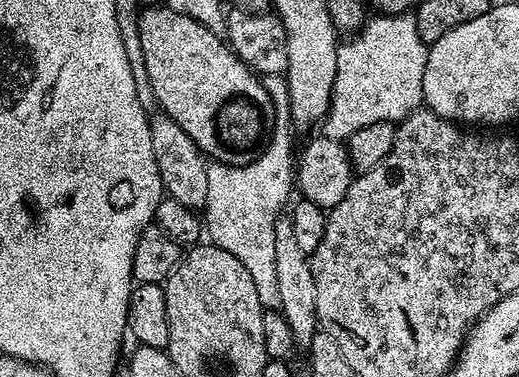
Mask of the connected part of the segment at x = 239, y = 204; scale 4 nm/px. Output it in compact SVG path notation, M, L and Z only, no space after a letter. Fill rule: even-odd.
M284 76L267 77L264 82L273 101L273 132L261 154L245 165L225 165L221 161L207 165L203 225L212 244L223 251L231 251L231 255L247 267L247 275L251 275L251 283L255 283L262 310L277 311L281 304L279 282L275 276L275 223L282 216L284 209L281 208L290 204L289 192L295 189L294 130L289 119L289 92Z

